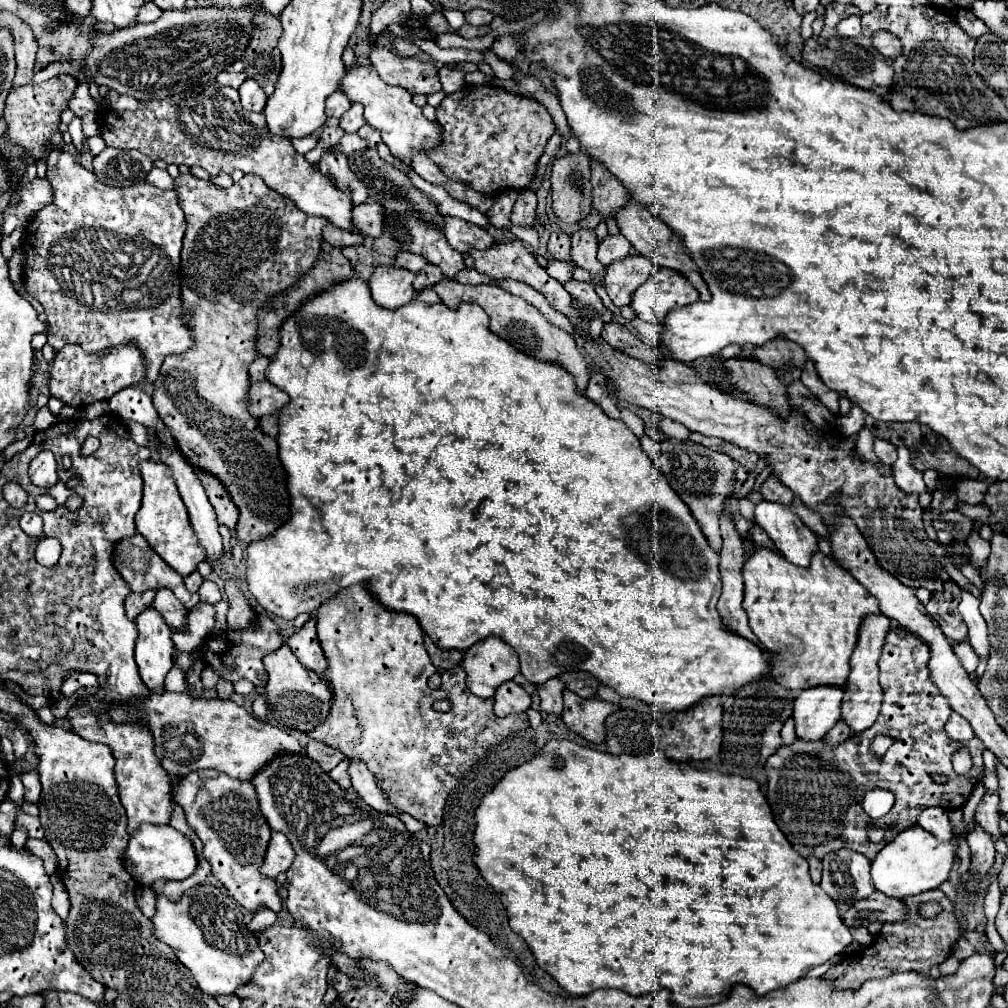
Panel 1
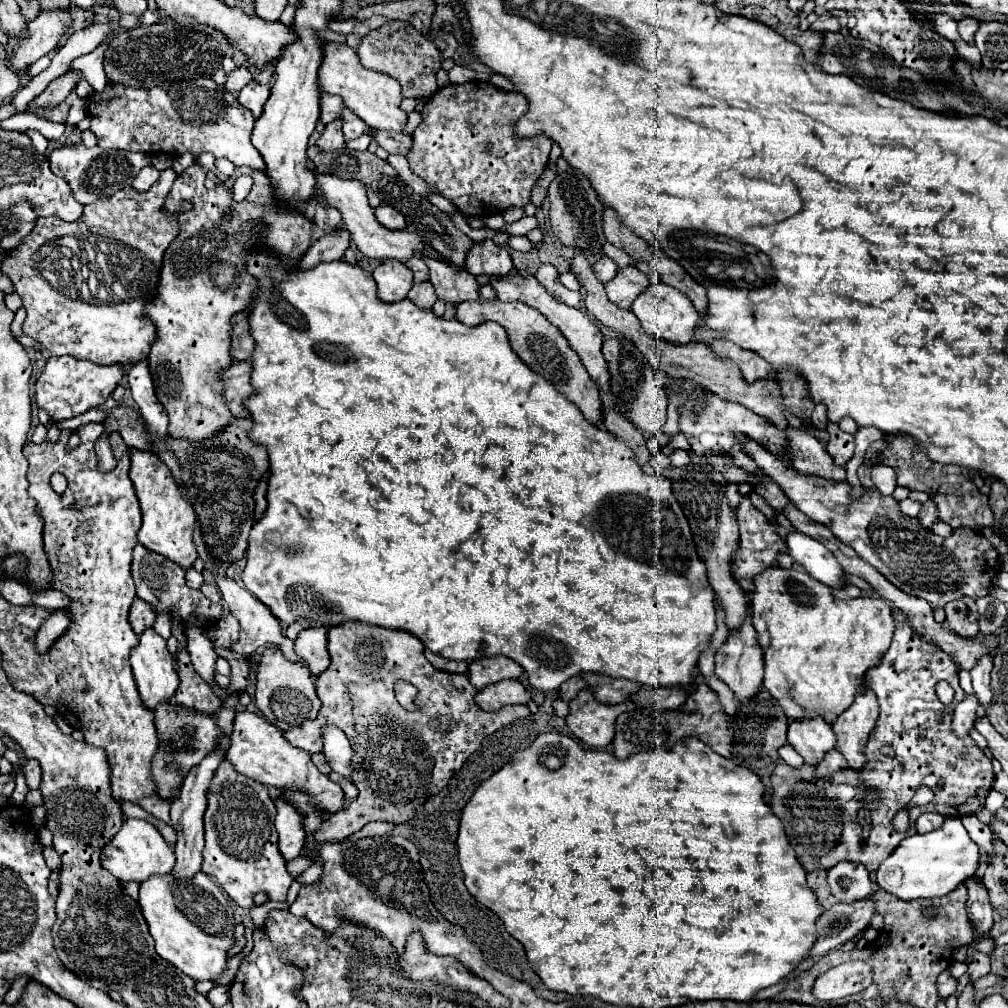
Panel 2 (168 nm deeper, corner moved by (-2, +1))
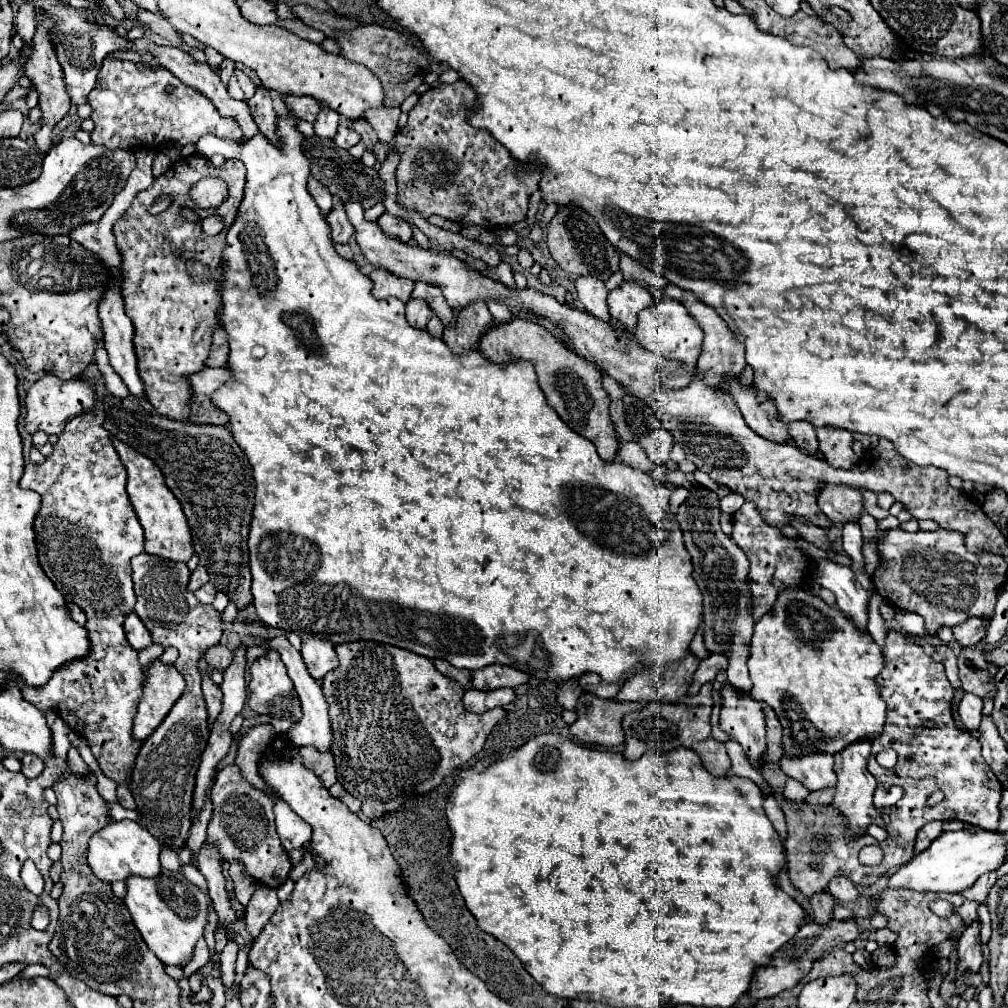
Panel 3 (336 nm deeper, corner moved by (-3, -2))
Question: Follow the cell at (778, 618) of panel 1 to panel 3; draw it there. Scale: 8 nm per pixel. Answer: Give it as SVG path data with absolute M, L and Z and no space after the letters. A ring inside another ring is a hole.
M803 587L783 589L777 595L773 609L755 623L749 651L749 673L753 681L751 695L775 709L783 725L785 753L835 753L855 739L875 739L875 735L883 731L885 703L881 701L875 683L875 677L883 671L883 651L867 629L859 629L849 617L827 605L821 597L811 595Z

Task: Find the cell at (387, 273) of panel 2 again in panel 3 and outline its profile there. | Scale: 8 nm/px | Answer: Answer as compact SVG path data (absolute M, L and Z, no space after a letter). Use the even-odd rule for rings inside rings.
M375 269L371 275L373 281L373 297L375 299L387 299L387 297L397 297L401 301L407 301L411 291L413 291L413 283L409 279L397 277L387 269Z

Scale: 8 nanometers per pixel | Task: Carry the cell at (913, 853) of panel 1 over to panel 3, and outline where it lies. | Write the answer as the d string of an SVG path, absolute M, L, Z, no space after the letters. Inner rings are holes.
M945 831L925 851L915 853L887 881L889 889L909 889L917 893L961 893L969 889L985 871L997 869L1005 861L1003 839L991 831Z

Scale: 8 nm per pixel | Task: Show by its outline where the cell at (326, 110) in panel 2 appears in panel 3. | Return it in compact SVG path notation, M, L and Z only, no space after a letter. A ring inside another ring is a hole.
M285 95L287 105L299 115L299 119L305 119L309 123L317 121L317 115L321 111L321 103L315 97L295 97L295 95Z

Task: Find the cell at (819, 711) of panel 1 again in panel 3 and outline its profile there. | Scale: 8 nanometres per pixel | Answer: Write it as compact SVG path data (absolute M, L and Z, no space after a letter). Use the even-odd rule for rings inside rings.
M817 751L817 753L809 753L809 755L801 755L801 757L783 755L781 769L789 777L801 781L809 791L831 787L837 783L831 753Z

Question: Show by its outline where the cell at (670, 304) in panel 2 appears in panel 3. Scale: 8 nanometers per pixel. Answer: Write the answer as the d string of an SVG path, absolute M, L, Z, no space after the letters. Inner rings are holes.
M663 297L663 299L647 305L639 313L639 321L635 327L635 339L639 341L641 347L645 347L647 351L651 351L659 357L685 363L685 371L681 371L681 373L675 373L675 375L661 373L659 375L659 383L663 383L663 387L685 387L689 383L689 373L697 365L703 333L701 333L699 325L695 323L695 319L687 313L687 309L683 307L681 301L675 301L671 297Z

